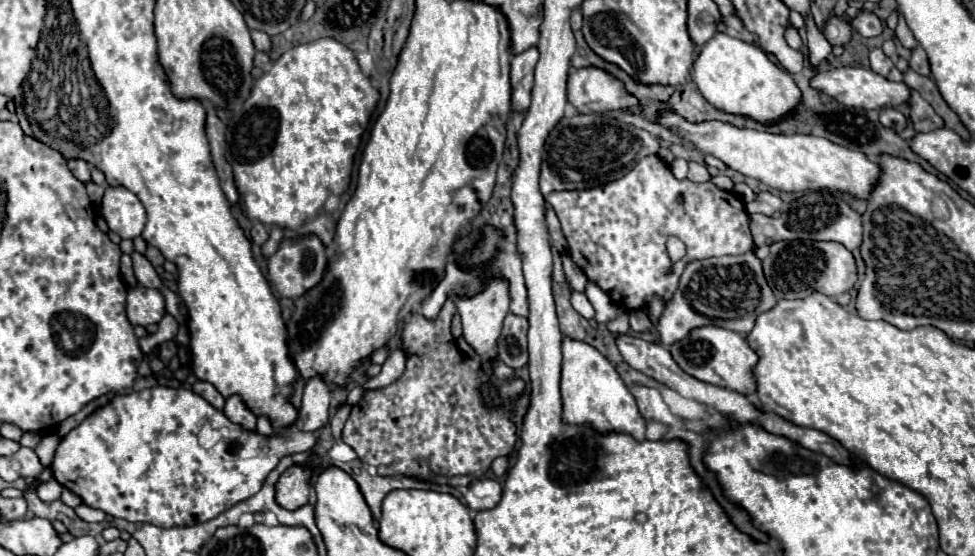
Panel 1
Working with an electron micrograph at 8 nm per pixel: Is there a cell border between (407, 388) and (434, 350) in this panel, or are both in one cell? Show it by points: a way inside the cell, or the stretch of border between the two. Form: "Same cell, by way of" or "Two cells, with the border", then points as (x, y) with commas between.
Same cell, by way of (425, 373)

